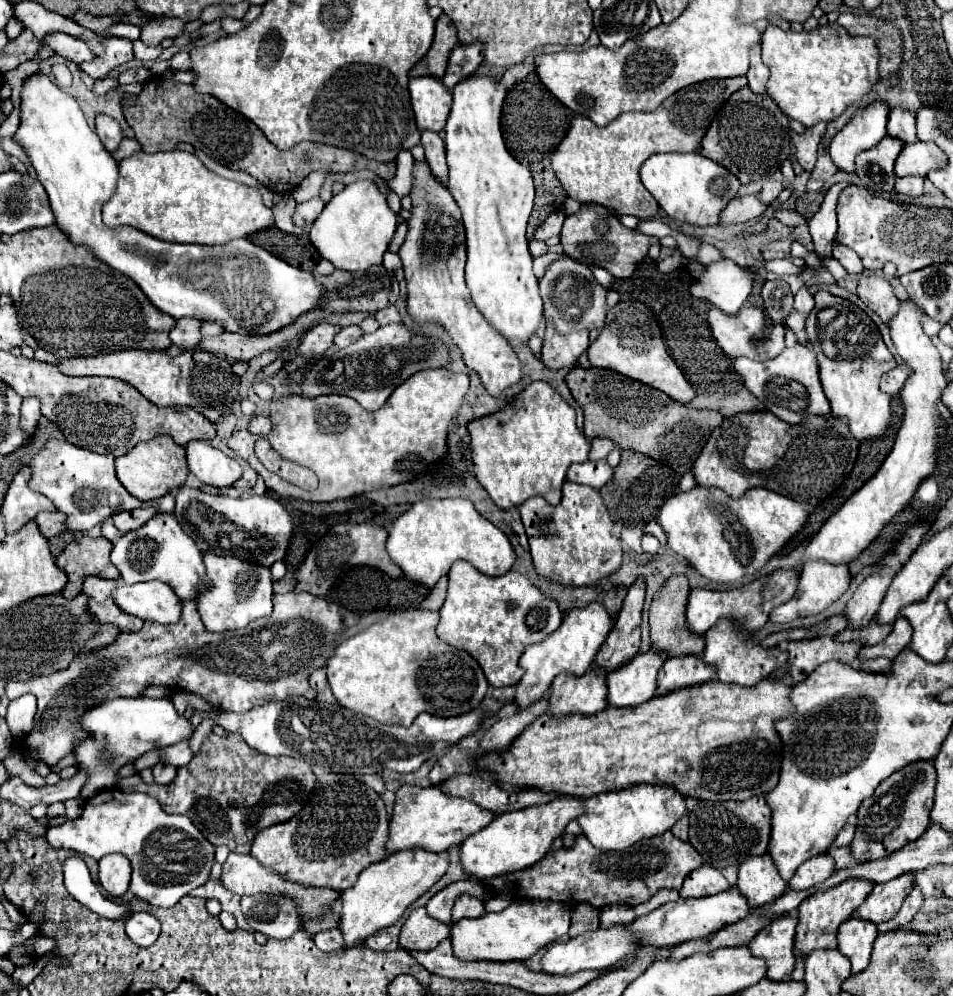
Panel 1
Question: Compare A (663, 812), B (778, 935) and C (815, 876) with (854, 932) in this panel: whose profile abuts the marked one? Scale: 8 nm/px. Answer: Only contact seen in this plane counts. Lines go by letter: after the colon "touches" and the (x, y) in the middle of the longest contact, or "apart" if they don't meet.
A: apart
B: apart
C: apart

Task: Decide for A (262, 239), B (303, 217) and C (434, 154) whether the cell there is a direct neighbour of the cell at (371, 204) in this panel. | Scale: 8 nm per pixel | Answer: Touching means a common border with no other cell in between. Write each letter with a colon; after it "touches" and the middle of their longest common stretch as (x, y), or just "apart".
A: touches (313, 246)
B: touches (319, 214)
C: apart

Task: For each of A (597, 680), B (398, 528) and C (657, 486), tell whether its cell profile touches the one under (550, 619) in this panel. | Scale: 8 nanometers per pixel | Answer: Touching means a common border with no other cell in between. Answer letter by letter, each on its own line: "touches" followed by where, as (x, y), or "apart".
A: apart
B: touches (477, 568)
C: apart

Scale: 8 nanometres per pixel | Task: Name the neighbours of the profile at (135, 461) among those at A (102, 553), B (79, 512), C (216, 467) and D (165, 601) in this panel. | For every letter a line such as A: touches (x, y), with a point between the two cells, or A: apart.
A: apart
B: touches (130, 492)
C: touches (185, 459)
D: apart

